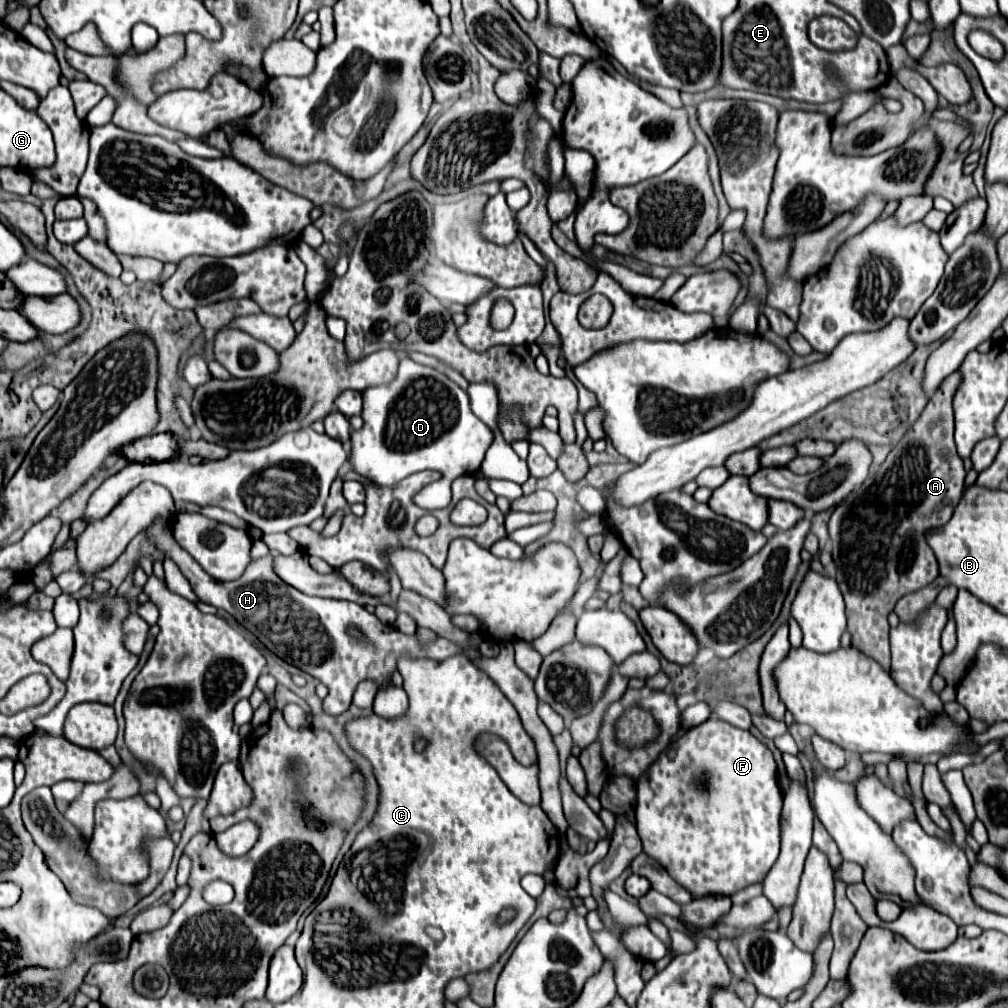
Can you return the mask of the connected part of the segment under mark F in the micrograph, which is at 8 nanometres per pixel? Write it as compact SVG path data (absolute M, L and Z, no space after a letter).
M710 717L708 721L704 721L702 725L696 725L692 729L688 729L684 735L680 735L678 739L674 739L668 749L664 749L664 753L660 753L660 757L650 765L648 773L644 773L644 777L640 777L640 781L636 783L638 789L638 801L636 801L636 829L638 835L642 839L642 849L648 857L652 857L654 861L658 861L668 873L670 877L674 877L674 881L678 885L682 885L684 889L690 889L692 897L700 899L700 897L708 897L708 895L734 895L736 891L752 885L752 883L760 883L766 873L770 871L770 867L774 865L774 861L778 859L780 853L780 811L782 811L782 789L778 785L778 777L776 777L776 761L772 757L772 751L762 745L750 731L742 731L738 727L732 727L716 717Z

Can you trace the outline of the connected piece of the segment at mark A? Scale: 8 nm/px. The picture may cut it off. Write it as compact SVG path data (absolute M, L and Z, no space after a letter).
M952 373L946 377L946 381L942 381L942 385L938 387L938 391L930 397L928 405L924 407L922 415L916 419L916 425L914 429L910 429L902 441L890 451L890 455L886 457L886 461L882 463L880 471L874 475L874 477L868 477L866 483L862 483L856 491L852 491L832 513L830 517L830 539L832 539L832 555L834 555L834 565L836 565L836 583L844 595L844 601L846 601L846 617L848 617L848 633L852 635L852 645L862 649L864 655L876 659L878 663L886 663L886 669L888 669L888 657L890 657L890 645L888 645L888 631L890 631L890 625L888 625L888 615L894 611L894 605L900 597L908 595L908 593L914 593L922 587L926 587L928 583L932 583L936 577L938 577L938 561L932 553L932 549L928 547L924 535L926 531L932 527L932 525L944 525L950 517L952 517L952 511L956 507L956 501L960 501L962 497L962 489L964 489L964 477L966 477L966 469L964 469L964 463L962 463L962 457L956 453L956 445L954 445L954 415L952 415L952 397L954 397L954 391L956 387L960 385L960 375L958 373Z

